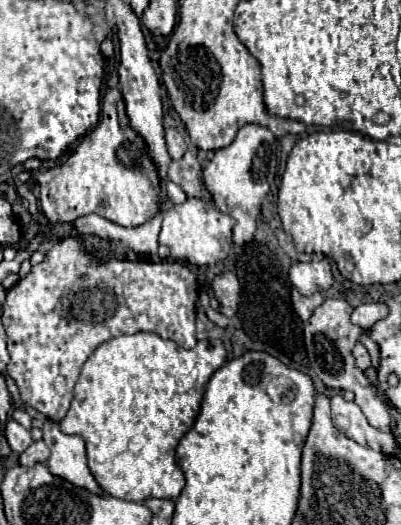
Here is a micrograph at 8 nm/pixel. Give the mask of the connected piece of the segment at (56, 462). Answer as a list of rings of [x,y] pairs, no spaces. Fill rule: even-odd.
[[[47,421],[43,425],[43,441],[51,449],[47,467],[53,475],[67,479],[77,487],[89,489],[91,493],[101,493],[101,487],[97,485],[87,467],[85,441],[81,437],[65,435],[57,423]]]

